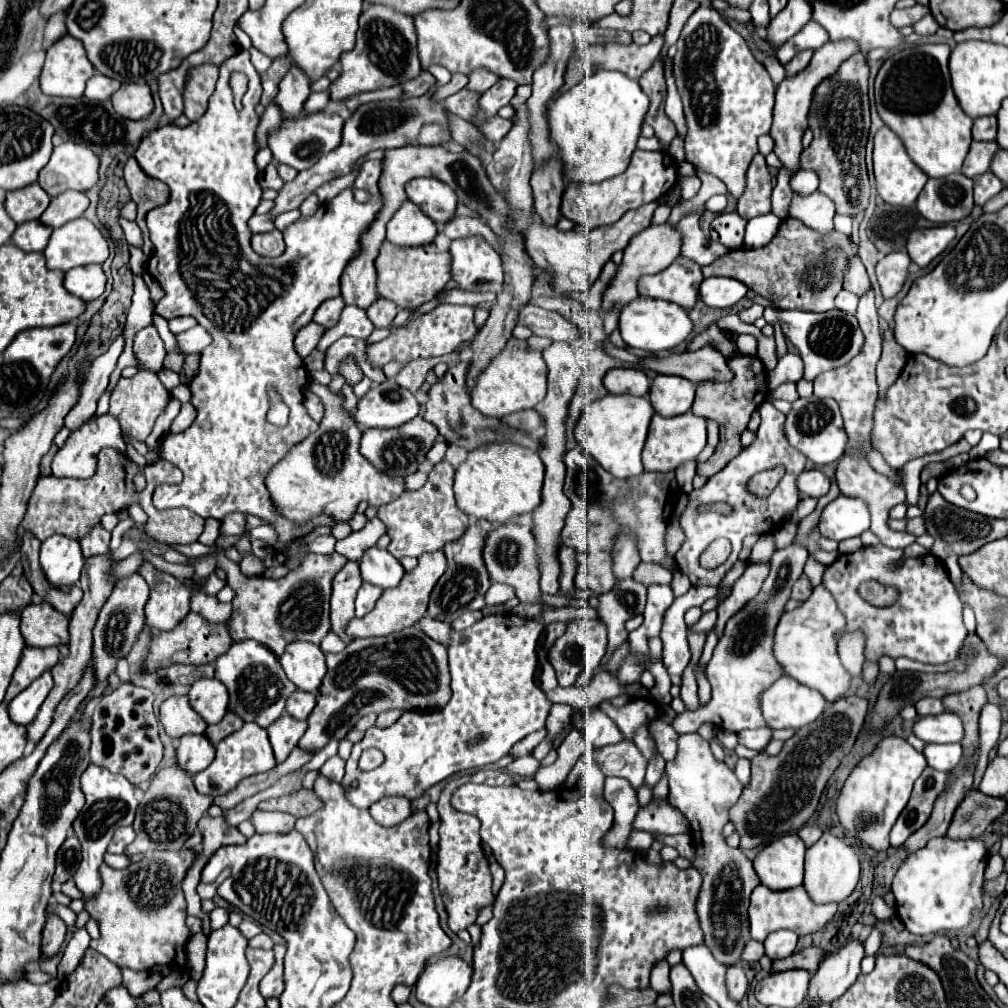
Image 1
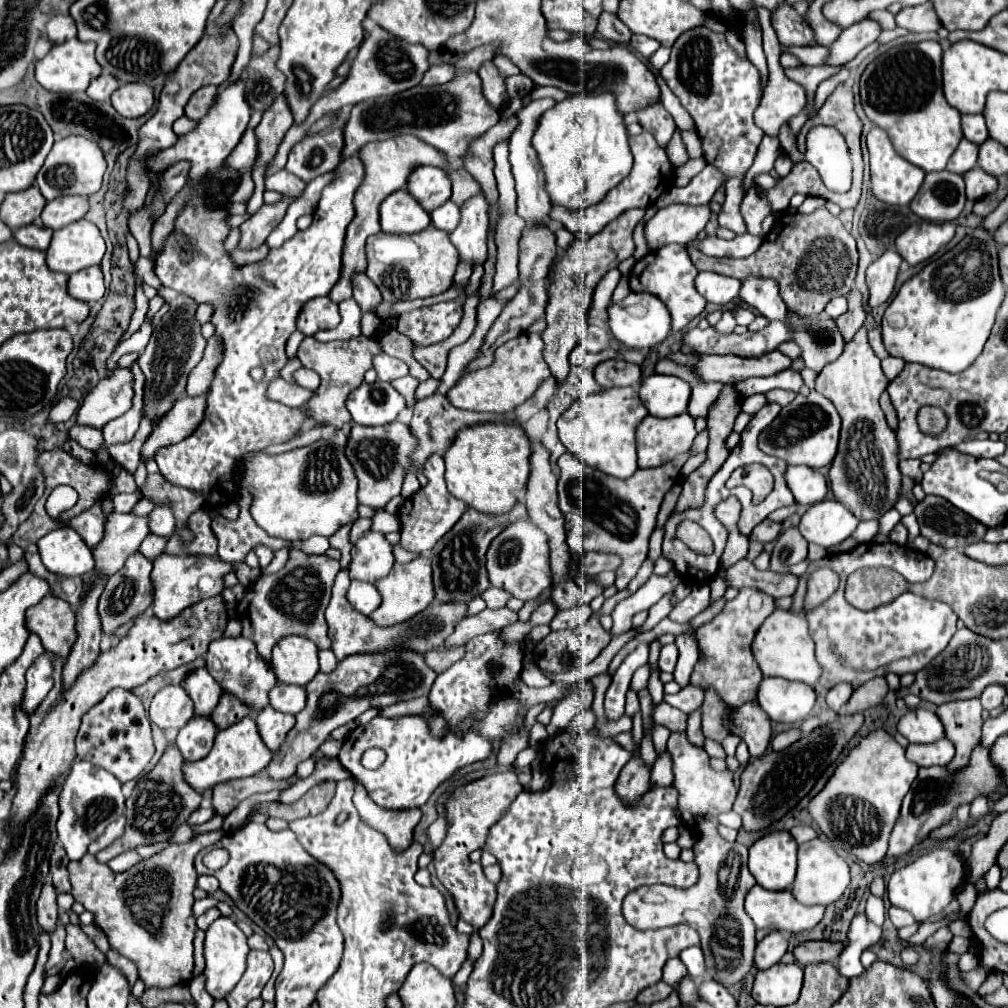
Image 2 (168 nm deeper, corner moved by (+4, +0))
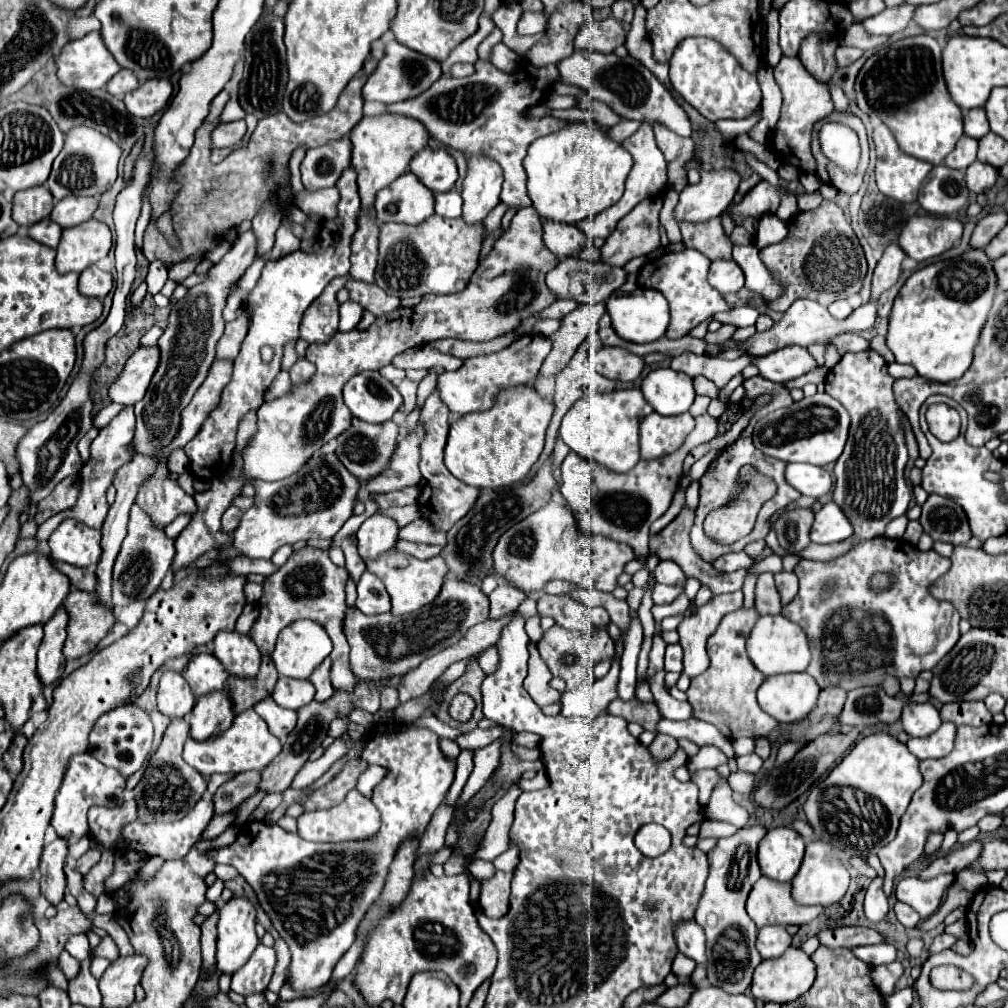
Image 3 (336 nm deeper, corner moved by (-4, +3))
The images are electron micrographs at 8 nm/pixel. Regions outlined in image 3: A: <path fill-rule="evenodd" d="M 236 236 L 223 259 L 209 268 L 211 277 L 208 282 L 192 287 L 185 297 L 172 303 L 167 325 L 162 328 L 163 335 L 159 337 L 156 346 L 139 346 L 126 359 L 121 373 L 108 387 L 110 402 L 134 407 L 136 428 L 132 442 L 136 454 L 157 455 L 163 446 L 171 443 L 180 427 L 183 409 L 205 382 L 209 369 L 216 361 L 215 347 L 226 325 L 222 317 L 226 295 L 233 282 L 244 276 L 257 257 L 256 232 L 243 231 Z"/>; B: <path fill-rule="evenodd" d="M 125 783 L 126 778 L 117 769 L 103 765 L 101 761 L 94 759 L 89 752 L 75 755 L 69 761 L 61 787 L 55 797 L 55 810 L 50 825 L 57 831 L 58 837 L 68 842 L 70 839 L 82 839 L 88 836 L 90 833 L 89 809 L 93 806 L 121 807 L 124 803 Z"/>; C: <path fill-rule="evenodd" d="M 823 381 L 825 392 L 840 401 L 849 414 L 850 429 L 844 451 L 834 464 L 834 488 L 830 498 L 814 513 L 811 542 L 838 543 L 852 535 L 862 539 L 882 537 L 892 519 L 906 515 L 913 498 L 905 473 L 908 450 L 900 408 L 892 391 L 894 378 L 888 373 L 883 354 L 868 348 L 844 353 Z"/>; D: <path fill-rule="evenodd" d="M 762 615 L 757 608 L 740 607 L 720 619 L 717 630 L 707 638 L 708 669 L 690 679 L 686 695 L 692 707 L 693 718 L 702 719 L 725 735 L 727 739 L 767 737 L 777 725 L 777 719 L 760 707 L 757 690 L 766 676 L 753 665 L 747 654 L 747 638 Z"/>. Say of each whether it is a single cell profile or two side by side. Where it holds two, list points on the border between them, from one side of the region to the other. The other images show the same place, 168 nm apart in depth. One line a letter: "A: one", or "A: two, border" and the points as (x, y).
A: two, border (156, 346), (157, 364), (143, 396), (134, 406)
B: one
C: two, border (829, 498), (847, 517), (852, 525), (854, 534)
D: one

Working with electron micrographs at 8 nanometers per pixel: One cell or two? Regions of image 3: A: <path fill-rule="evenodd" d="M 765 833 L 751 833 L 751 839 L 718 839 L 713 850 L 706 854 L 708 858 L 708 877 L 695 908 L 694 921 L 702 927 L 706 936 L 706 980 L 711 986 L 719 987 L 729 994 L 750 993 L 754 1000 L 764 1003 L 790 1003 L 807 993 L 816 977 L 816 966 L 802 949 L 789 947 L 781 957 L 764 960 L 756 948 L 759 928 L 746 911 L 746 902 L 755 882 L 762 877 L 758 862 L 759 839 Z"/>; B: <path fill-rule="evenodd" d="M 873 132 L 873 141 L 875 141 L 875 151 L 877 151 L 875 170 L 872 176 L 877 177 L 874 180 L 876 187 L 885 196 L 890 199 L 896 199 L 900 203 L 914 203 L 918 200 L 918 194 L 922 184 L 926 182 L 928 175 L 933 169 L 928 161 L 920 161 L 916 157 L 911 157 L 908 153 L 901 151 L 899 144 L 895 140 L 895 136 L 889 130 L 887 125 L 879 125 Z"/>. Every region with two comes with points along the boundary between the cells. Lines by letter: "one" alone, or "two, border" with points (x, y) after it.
A: two, border (764, 960), (752, 973), (748, 991)
B: one

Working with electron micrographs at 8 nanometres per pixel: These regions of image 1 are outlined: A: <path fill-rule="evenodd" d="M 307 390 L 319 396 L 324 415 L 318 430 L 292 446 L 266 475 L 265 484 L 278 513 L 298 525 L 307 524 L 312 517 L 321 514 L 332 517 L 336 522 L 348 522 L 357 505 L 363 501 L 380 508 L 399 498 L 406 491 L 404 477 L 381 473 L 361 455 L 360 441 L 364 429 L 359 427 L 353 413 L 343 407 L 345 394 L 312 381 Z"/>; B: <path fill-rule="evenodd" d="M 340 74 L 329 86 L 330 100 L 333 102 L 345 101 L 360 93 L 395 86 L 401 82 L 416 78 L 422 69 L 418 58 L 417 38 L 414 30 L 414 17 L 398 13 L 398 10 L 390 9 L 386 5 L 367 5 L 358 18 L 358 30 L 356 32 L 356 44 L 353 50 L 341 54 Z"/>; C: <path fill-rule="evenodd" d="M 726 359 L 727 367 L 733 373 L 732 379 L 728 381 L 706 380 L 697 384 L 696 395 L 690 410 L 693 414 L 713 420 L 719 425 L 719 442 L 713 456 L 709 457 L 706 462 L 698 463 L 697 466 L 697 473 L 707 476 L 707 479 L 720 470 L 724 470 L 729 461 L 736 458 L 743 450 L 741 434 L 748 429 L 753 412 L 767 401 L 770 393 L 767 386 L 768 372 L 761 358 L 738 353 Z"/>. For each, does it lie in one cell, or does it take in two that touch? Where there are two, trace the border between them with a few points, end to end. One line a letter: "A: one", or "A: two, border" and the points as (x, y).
A: one
B: one
C: one

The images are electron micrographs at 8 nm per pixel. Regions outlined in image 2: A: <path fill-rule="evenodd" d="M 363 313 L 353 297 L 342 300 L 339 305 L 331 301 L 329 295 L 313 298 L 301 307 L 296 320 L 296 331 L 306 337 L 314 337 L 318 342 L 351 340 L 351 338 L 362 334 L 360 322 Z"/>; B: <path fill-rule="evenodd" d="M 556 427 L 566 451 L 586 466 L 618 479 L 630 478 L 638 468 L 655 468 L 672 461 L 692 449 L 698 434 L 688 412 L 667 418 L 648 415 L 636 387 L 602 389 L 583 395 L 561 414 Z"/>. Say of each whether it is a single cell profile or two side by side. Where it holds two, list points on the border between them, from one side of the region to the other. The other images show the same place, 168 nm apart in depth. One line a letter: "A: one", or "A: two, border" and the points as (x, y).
A: two, border (338, 305), (339, 322), (334, 327), (320, 329), (314, 336)
B: two, border (648, 415), (635, 428), (635, 450), (638, 467)

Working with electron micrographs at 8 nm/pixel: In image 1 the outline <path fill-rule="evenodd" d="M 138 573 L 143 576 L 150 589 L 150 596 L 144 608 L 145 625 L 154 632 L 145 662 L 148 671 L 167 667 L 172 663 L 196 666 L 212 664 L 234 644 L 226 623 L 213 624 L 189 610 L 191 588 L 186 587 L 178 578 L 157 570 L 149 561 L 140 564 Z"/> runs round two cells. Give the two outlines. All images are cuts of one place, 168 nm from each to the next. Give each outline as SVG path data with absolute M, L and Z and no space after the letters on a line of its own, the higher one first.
M149 561L140 564L138 573L143 576L150 589L144 608L145 625L155 634L174 630L190 612L190 591L182 581L157 570Z
M190 611L187 617L174 627L174 630L152 635L149 654L146 656L146 669L155 671L158 667L167 667L172 663L196 666L212 664L215 663L216 658L225 654L225 651L229 650L233 644L226 623L213 624L201 615Z

